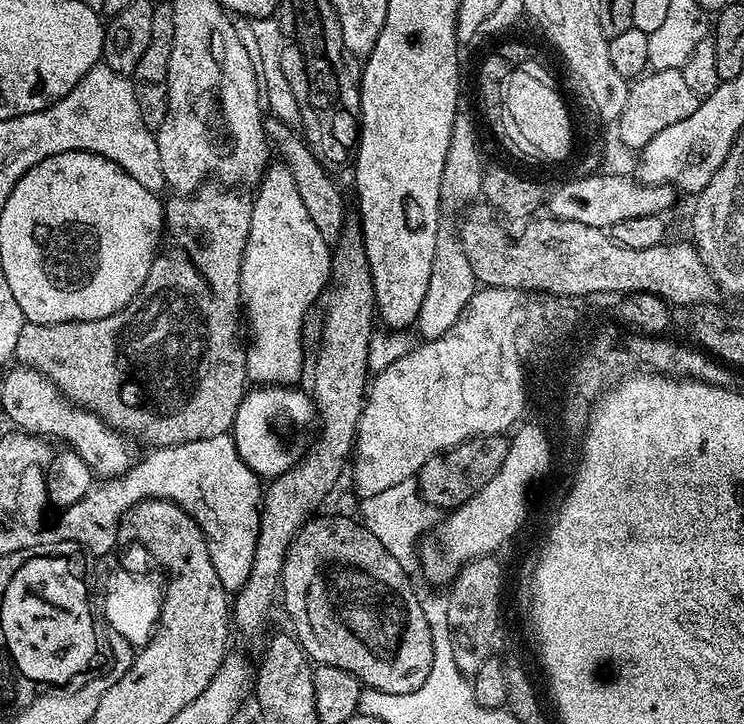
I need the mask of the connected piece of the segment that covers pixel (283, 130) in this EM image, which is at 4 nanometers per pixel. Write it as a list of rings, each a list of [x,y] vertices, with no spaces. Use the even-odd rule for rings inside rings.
[[[274,118],[265,121],[265,129],[268,139],[276,146],[281,154],[281,161],[287,165],[291,174],[294,176],[294,182],[301,195],[302,204],[306,207],[310,220],[314,226],[318,227],[324,241],[334,244],[340,239],[340,232],[346,222],[344,217],[344,200],[334,184],[333,180],[326,176],[327,169],[325,165],[316,159],[315,153],[307,145],[307,141],[287,124],[279,122]]]

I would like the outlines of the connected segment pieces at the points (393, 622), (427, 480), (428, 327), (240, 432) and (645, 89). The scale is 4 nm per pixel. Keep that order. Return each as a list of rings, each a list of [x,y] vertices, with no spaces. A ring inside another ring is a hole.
[[[313,515],[311,520],[307,520],[300,527],[296,539],[290,542],[284,565],[280,571],[278,596],[279,599],[284,599],[284,608],[288,611],[289,618],[292,619],[293,629],[291,628],[291,631],[304,647],[304,653],[309,660],[317,665],[329,664],[346,670],[350,674],[354,674],[363,687],[377,688],[388,694],[410,694],[410,690],[418,690],[418,686],[422,686],[422,682],[426,682],[426,678],[430,674],[430,666],[434,658],[434,646],[430,638],[430,626],[426,622],[426,614],[420,605],[421,597],[416,596],[415,590],[412,589],[412,584],[408,581],[403,566],[400,565],[403,564],[401,557],[390,554],[390,550],[386,550],[386,546],[382,546],[382,542],[378,542],[378,538],[374,538],[374,534],[370,534],[370,530],[364,527],[359,519],[351,520],[348,516],[320,515]],[[328,604],[332,604],[332,644],[328,644]]]
[[[503,435],[476,436],[462,442],[445,453],[439,452],[427,460],[418,473],[418,491],[429,504],[440,510],[451,510],[466,503],[474,494],[498,474],[502,462],[506,462],[509,441]]]
[[[448,222],[441,223],[438,230],[438,238],[435,240],[433,265],[430,270],[430,281],[426,288],[426,296],[422,300],[422,309],[419,310],[419,318],[416,330],[424,336],[425,341],[441,337],[442,334],[454,326],[468,305],[470,298],[476,291],[476,279],[470,262],[467,261],[465,251],[462,250],[459,235],[455,227]]]
[[[256,386],[245,395],[238,406],[236,420],[232,424],[231,437],[236,442],[236,449],[241,458],[261,478],[275,478],[288,471],[294,463],[294,456],[288,453],[288,448],[280,440],[272,440],[272,424],[308,424],[314,420],[314,405],[307,391],[299,392],[296,386]]]
[[[652,70],[639,77],[629,87],[626,106],[622,110],[618,127],[620,127],[620,140],[628,148],[643,150],[650,138],[656,134],[662,134],[666,126],[674,126],[674,122],[682,122],[684,118],[690,118],[694,110],[700,105],[701,97],[686,86],[686,78],[680,70]]]

